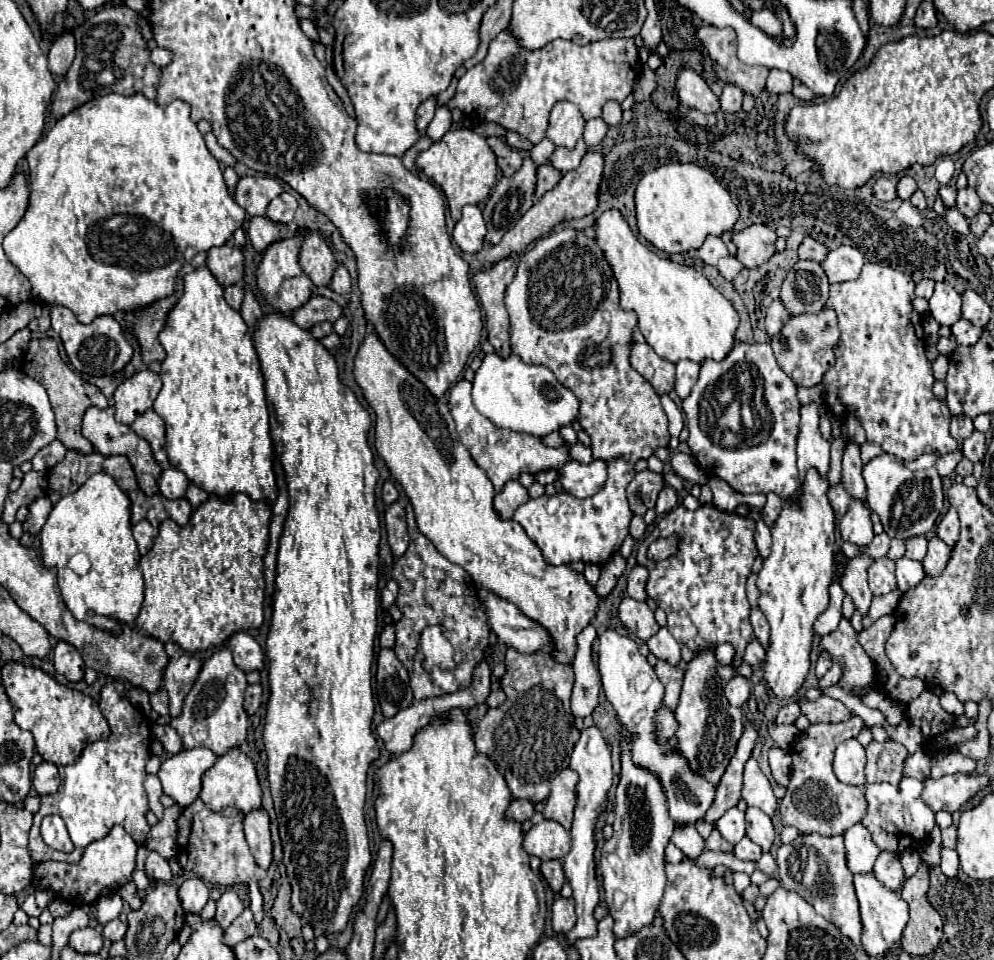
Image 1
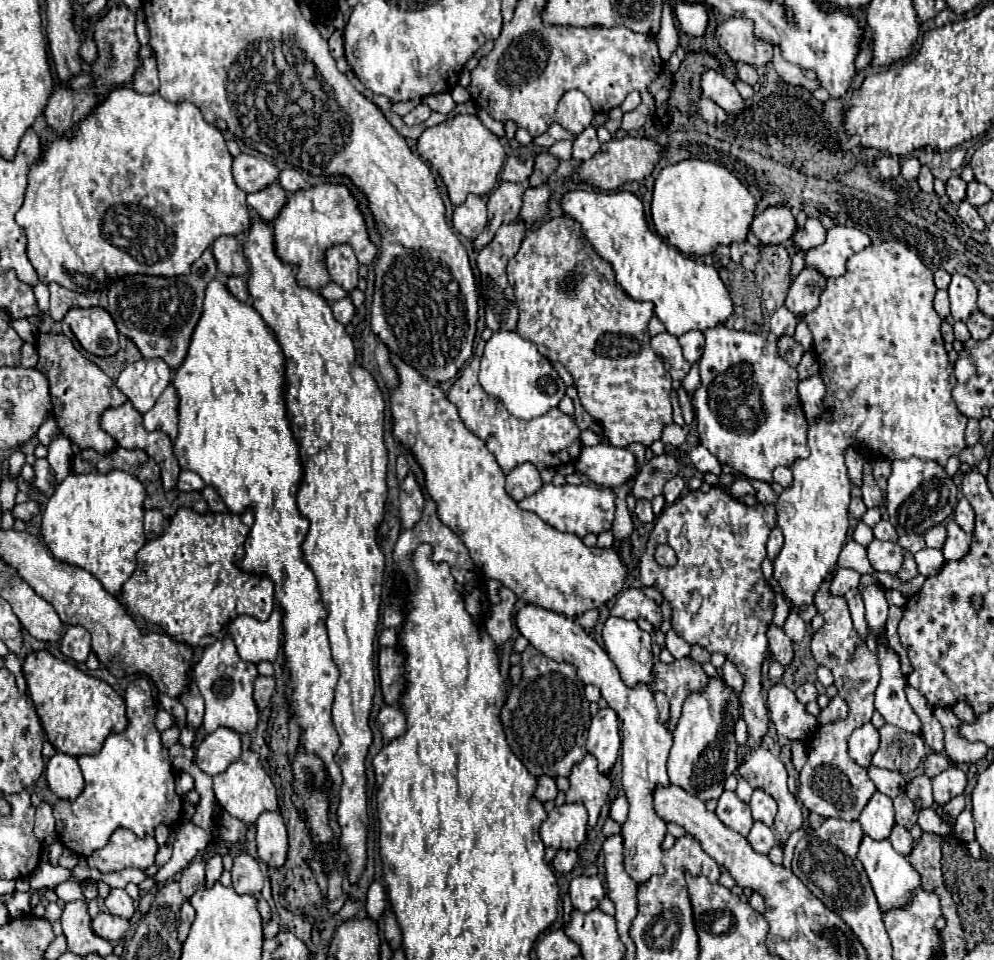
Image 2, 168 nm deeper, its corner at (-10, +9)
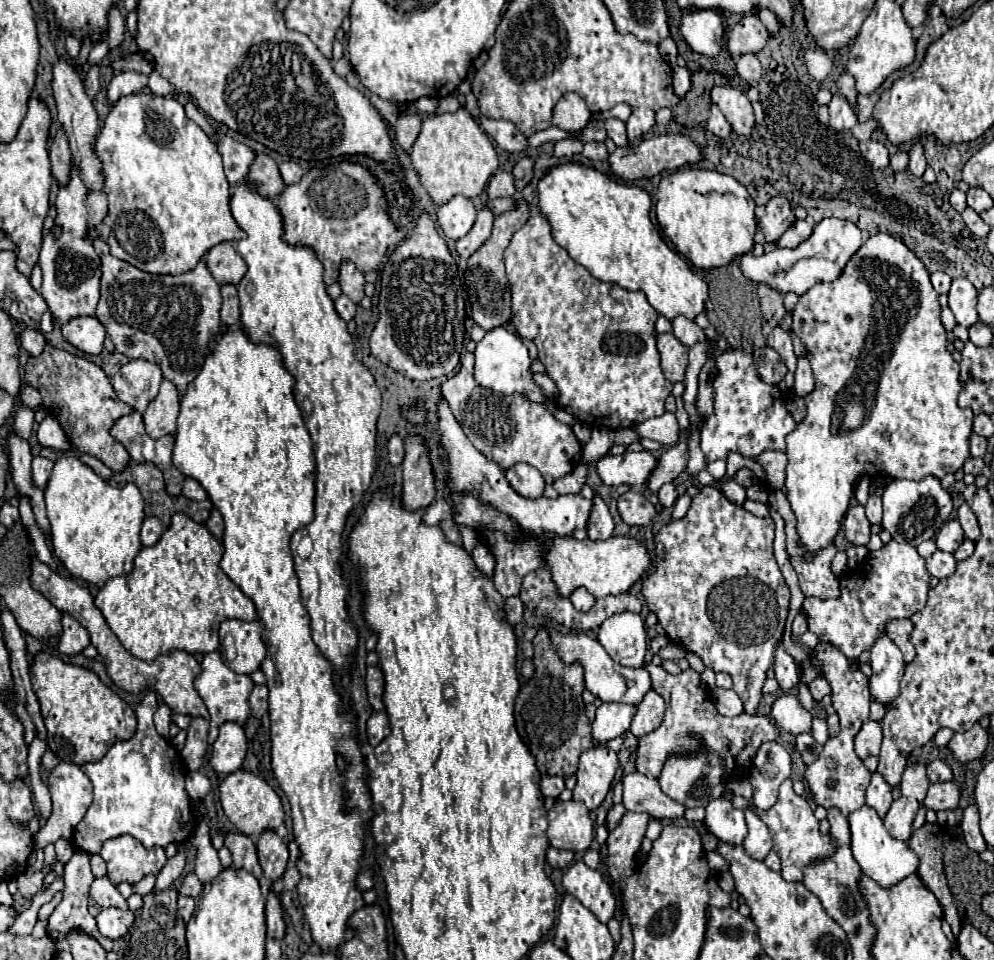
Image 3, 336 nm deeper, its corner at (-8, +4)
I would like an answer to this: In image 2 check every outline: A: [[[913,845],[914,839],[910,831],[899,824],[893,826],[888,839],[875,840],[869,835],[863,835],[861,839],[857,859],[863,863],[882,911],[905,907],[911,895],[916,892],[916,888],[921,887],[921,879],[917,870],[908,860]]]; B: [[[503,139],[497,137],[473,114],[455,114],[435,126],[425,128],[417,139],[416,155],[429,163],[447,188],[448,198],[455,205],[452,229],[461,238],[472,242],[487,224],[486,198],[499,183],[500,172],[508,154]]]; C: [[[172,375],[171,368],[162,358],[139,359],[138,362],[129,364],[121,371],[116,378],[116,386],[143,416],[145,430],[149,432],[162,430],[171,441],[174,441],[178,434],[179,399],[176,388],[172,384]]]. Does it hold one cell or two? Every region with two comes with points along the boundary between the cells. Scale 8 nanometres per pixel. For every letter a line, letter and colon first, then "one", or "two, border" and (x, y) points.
A: two, border (889, 839), (894, 849), (907, 856)
B: two, border (485, 198), (469, 194), (462, 202), (455, 206)
C: two, border (171, 383), (160, 394), (156, 402), (142, 415)

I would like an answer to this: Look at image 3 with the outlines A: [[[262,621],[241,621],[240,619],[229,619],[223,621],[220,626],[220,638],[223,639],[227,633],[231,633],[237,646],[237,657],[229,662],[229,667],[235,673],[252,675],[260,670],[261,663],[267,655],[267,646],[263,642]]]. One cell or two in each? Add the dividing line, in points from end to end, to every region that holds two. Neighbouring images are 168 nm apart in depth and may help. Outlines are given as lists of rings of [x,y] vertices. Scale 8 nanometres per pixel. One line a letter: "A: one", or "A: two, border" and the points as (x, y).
A: one

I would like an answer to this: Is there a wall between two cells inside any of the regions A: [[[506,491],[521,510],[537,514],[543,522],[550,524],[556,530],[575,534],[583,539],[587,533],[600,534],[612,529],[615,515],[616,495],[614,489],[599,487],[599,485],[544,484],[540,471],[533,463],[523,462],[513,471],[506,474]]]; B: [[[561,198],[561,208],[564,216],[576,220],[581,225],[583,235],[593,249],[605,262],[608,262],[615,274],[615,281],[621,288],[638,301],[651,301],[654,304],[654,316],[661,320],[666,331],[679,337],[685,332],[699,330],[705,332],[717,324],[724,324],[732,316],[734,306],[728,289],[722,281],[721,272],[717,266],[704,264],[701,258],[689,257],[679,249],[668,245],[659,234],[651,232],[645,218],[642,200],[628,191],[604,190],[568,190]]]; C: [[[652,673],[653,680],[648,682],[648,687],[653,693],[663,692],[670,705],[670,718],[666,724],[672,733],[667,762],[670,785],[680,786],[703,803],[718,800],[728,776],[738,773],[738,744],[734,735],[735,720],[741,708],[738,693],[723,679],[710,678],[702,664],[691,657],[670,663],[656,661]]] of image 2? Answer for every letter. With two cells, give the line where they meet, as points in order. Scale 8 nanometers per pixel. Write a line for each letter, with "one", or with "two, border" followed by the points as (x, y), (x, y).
A: two, border (544, 485), (536, 492), (523, 497), (517, 502)
B: one
C: two, border (710, 678), (701, 691), (692, 692), (684, 700), (672, 733)

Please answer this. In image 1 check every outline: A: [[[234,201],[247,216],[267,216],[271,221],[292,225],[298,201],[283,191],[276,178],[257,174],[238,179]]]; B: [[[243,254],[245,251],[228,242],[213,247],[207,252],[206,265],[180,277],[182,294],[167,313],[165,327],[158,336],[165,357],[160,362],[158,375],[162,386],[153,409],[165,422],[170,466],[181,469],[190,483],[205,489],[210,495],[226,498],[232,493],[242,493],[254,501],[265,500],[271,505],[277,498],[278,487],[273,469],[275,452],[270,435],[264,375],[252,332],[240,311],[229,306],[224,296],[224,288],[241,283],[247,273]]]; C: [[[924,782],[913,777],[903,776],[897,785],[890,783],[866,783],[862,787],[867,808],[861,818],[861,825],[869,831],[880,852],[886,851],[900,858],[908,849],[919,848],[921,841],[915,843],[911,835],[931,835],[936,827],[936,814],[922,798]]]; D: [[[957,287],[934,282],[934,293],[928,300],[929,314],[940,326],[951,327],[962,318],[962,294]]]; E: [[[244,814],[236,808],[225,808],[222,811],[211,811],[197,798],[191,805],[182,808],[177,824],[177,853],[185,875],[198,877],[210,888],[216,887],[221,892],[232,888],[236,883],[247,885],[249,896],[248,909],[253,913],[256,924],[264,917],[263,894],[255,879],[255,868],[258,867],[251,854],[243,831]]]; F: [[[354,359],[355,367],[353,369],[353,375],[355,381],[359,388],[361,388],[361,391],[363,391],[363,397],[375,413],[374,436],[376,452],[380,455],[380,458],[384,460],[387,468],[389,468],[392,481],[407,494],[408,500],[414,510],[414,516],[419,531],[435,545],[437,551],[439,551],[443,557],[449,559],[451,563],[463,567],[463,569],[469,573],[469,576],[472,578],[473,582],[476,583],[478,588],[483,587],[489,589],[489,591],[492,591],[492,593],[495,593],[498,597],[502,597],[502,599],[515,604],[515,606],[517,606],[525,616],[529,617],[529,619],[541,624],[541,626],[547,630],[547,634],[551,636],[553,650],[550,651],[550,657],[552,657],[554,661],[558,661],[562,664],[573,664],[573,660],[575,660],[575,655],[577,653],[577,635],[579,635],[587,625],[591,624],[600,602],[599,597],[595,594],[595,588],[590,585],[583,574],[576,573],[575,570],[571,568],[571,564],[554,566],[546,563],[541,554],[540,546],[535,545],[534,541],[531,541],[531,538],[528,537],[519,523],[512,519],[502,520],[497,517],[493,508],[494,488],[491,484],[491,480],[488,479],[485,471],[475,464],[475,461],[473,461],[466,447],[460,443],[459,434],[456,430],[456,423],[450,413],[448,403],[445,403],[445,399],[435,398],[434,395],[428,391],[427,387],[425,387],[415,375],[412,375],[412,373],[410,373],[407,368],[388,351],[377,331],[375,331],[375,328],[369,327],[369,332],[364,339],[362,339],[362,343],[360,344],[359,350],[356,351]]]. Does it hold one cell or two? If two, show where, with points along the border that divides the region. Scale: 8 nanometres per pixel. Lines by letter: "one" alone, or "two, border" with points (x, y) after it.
A: two, border (284, 192), (281, 192), (266, 207), (266, 215)
B: two, border (206, 263), (206, 267), (214, 276), (214, 279), (223, 288)
C: one
D: one
E: one
F: one

